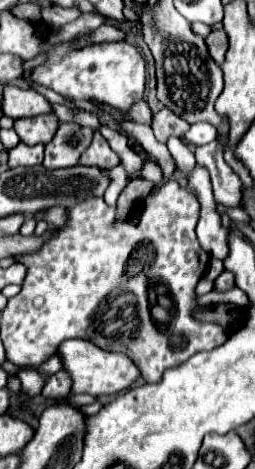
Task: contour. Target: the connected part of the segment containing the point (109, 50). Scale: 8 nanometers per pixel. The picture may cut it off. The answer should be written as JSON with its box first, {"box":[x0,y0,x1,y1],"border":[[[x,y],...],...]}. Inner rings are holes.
{"box":[33,42,145,112],"border":[[[65,42],[49,48],[49,60],[35,68],[33,80],[53,88],[57,94],[87,102],[95,98],[127,112],[133,102],[139,102],[145,96],[145,60],[137,48],[127,42],[101,42],[81,50],[73,50],[71,44]]]}

